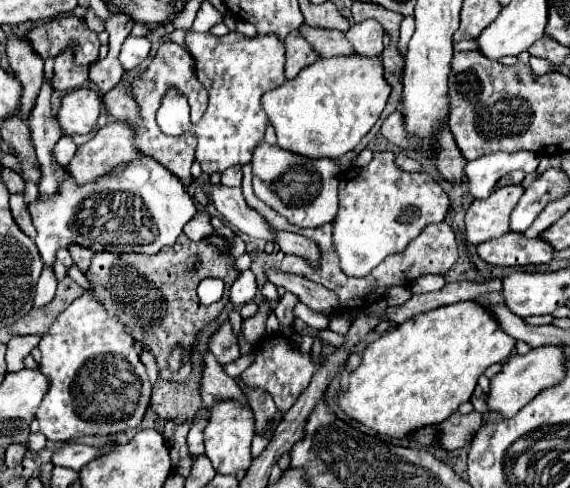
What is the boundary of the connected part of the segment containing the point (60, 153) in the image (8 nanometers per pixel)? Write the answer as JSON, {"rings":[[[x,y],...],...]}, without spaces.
{"rings":[[[63,136],[61,140],[59,140],[59,144],[53,148],[53,154],[55,154],[55,158],[59,160],[59,164],[61,166],[67,166],[69,164],[69,156],[71,154],[75,154],[75,144],[73,142],[69,142],[69,136]]]}

